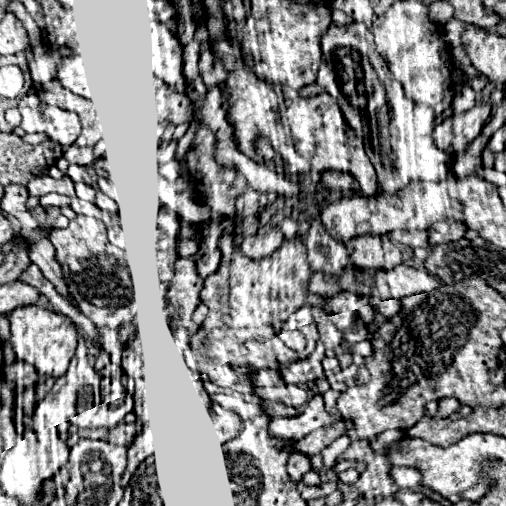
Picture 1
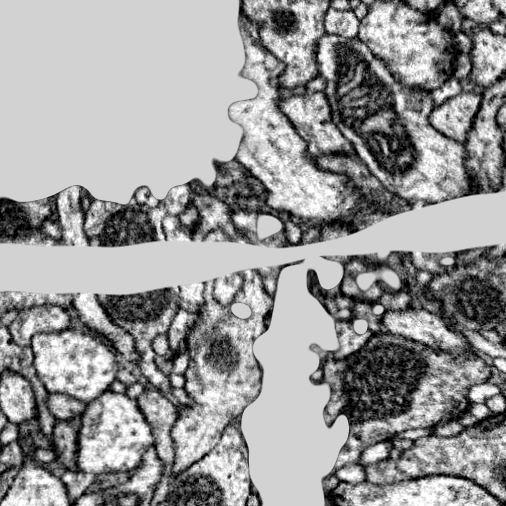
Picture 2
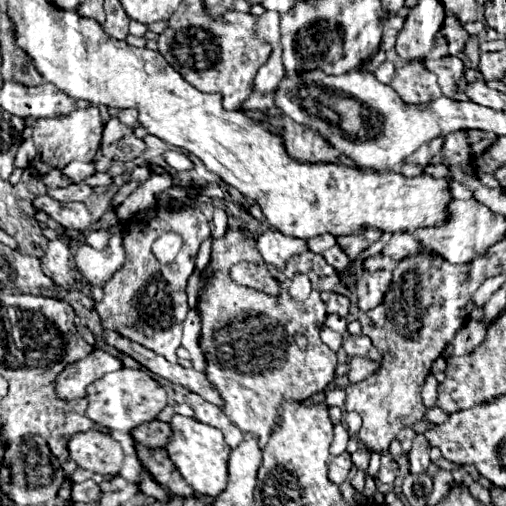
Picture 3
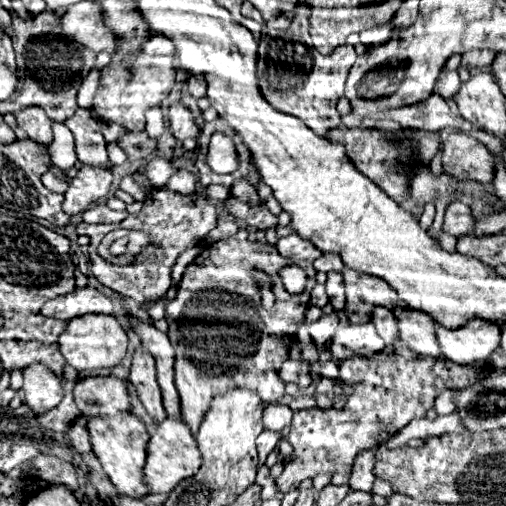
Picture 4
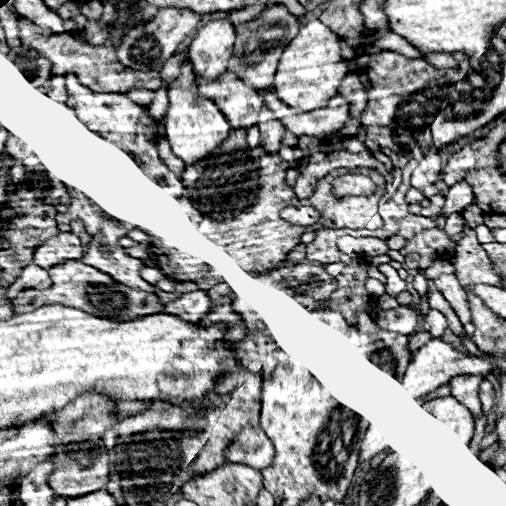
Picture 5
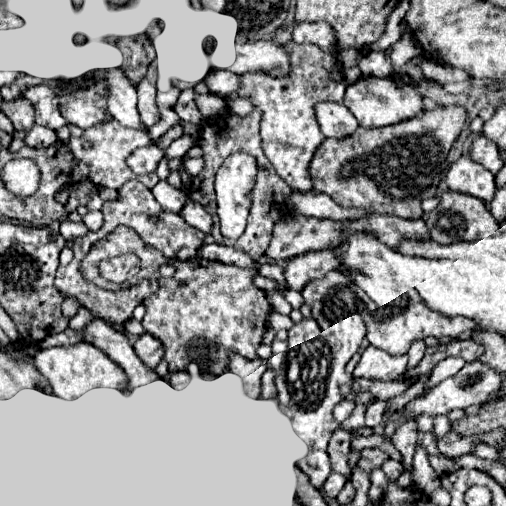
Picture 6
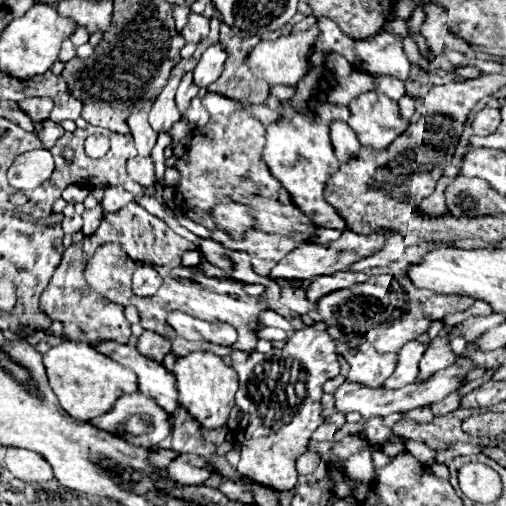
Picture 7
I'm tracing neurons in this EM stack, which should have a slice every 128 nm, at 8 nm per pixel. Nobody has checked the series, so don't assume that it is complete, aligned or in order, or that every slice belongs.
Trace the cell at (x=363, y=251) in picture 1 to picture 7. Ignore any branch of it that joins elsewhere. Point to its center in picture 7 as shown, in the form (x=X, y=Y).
(x=393, y=313)

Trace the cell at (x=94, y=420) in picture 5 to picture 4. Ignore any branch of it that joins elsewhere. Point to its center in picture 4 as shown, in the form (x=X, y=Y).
(x=497, y=249)

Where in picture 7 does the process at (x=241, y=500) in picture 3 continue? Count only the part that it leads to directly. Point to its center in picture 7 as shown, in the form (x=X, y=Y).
(x=190, y=469)

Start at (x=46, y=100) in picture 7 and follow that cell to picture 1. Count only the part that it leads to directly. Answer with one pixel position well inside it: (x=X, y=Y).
(x=1, y=158)

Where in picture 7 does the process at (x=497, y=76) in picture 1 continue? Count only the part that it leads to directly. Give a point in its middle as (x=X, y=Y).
(x=489, y=164)

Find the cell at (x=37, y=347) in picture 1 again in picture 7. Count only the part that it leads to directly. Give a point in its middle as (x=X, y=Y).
(x=85, y=382)

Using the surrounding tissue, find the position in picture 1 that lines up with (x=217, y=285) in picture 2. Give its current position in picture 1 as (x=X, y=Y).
(x=215, y=285)

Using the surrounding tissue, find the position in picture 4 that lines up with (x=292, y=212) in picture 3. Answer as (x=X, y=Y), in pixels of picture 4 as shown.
(x=321, y=221)

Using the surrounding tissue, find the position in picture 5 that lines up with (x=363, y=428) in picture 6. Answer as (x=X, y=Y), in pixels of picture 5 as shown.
(x=23, y=187)

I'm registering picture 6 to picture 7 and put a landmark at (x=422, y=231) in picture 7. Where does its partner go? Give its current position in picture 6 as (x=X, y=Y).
(x=402, y=259)

